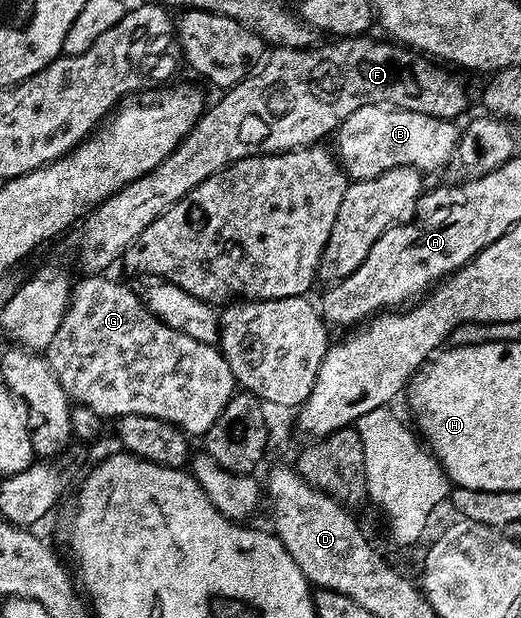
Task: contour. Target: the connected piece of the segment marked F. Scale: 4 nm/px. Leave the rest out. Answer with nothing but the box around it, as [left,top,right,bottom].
[66,35,467,275]

